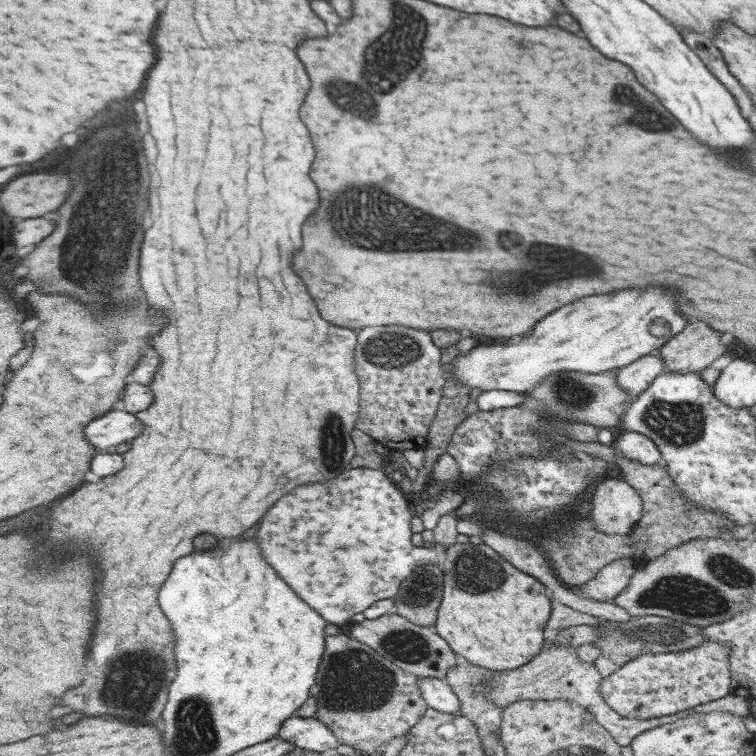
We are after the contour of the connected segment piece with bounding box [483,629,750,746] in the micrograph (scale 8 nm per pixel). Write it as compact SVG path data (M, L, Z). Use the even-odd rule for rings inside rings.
M561 629L550 632L547 641L549 641L552 646L547 648L546 645L544 645L544 649L530 662L527 662L526 665L511 671L492 672L492 674L487 675L487 677L485 677L485 680L487 680L487 682L485 682L485 690L487 690L487 693L483 696L499 708L507 707L519 700L537 700L537 698L541 698L541 700L563 698L563 700L569 702L577 702L583 709L590 710L591 714L595 715L597 721L607 730L611 739L619 746L627 746L631 743L631 740L641 732L657 728L663 724L676 722L683 717L687 717L687 715L693 715L693 713L723 712L723 710L727 710L729 713L739 714L739 716L743 717L750 714L747 697L742 693L735 694L731 692L723 698L695 706L692 709L675 712L675 714L669 714L669 716L657 716L657 718L646 719L620 717L601 699L599 686L602 677L598 674L594 664L579 661L579 659L577 659L576 649L571 648L570 644L558 644L558 642L554 642L554 637L556 637L556 633L560 630Z

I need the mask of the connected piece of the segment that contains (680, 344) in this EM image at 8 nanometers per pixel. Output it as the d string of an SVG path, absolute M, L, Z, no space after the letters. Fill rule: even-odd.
M691 322L687 330L674 334L658 352L666 371L699 374L725 352L725 346L719 342L719 332L709 330L705 322Z

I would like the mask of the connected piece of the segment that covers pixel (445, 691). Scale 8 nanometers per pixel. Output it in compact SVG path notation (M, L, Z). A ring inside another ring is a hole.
M422 678L419 680L419 691L425 707L449 714L459 713L458 697L445 680Z

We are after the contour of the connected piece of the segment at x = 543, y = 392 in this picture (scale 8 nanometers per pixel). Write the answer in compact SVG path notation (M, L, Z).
M608 369L606 372L597 374L587 374L583 372L557 372L547 376L538 384L527 390L524 396L539 399L547 410L550 410L550 416L565 422L580 422L592 424L597 428L608 428L617 424L621 414L628 408L632 397L623 392L618 386L615 369Z

